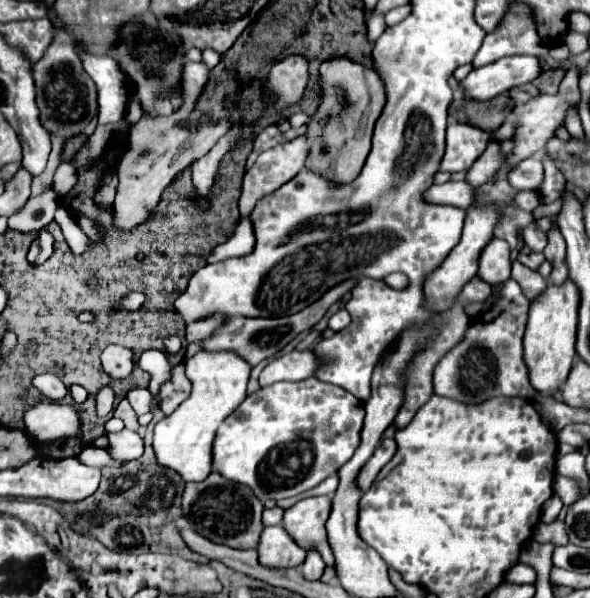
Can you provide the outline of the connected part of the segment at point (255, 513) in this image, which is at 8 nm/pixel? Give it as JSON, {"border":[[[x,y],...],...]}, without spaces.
{"border":[[[212,472],[204,482],[186,484],[182,494],[182,512],[194,524],[196,532],[204,538],[224,544],[230,548],[256,548],[262,534],[262,502],[254,496],[248,486],[224,480],[216,472]]]}

